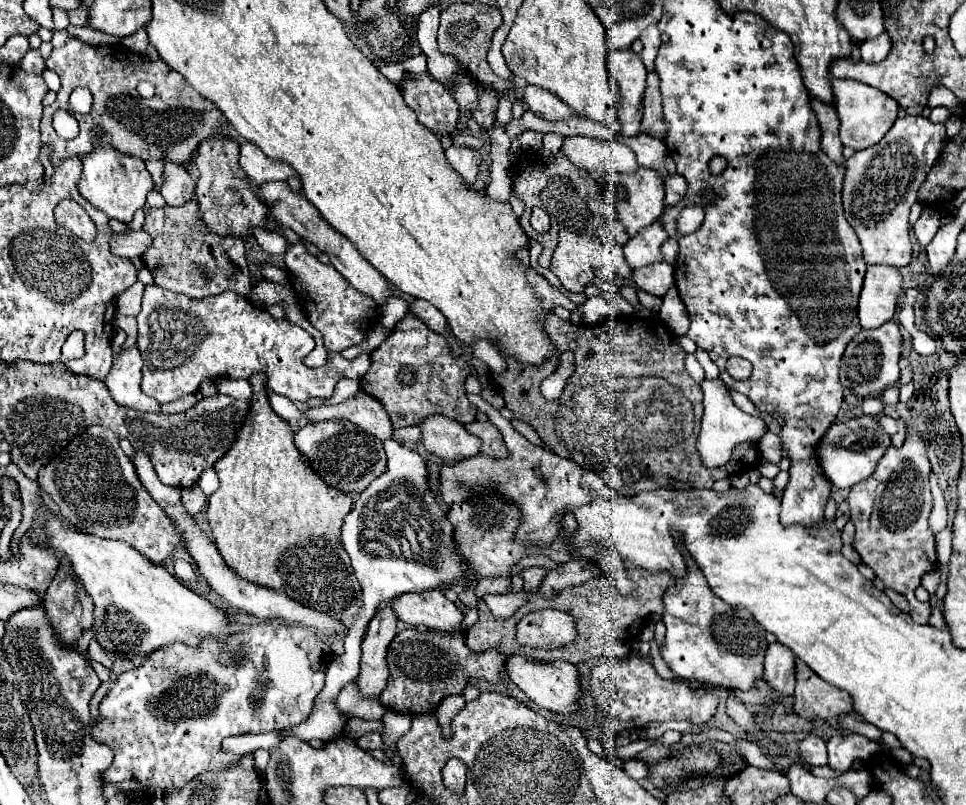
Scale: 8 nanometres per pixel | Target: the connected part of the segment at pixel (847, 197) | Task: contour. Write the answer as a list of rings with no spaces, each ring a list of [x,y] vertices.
[[[923,116],[897,118],[893,128],[879,144],[855,152],[845,166],[843,208],[853,226],[867,264],[889,264],[903,268],[911,260],[909,210],[915,204],[917,190],[943,150],[947,140],[945,124],[931,124]]]

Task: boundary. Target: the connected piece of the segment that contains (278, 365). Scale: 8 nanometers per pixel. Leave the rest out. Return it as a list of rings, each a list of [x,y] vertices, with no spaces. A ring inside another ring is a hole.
[[[145,286],[143,308],[137,314],[139,322],[139,338],[137,348],[143,356],[143,378],[141,390],[143,394],[155,398],[161,404],[173,402],[185,394],[193,394],[199,390],[203,380],[217,378],[249,378],[251,374],[263,372],[267,376],[267,388],[287,396],[293,402],[307,402],[309,398],[331,398],[335,384],[341,376],[345,378],[363,378],[369,370],[369,354],[361,354],[355,360],[347,360],[340,353],[329,354],[324,368],[307,368],[303,358],[313,350],[313,336],[305,332],[301,326],[291,324],[289,320],[273,318],[267,310],[253,306],[249,300],[239,298],[237,294],[219,294],[203,300],[189,298],[185,294],[175,294],[161,286]]]

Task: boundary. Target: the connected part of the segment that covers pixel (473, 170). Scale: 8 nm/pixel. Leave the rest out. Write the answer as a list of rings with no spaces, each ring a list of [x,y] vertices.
[[[449,148],[445,150],[445,158],[451,164],[451,168],[463,178],[463,182],[467,186],[473,186],[479,174],[479,166],[481,166],[481,154],[479,150],[471,150],[471,148]]]

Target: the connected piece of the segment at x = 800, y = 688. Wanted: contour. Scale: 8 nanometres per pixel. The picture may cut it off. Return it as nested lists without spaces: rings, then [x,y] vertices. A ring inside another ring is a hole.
[[[797,660],[795,712],[805,720],[829,720],[853,712],[851,694],[821,680],[803,660]]]

